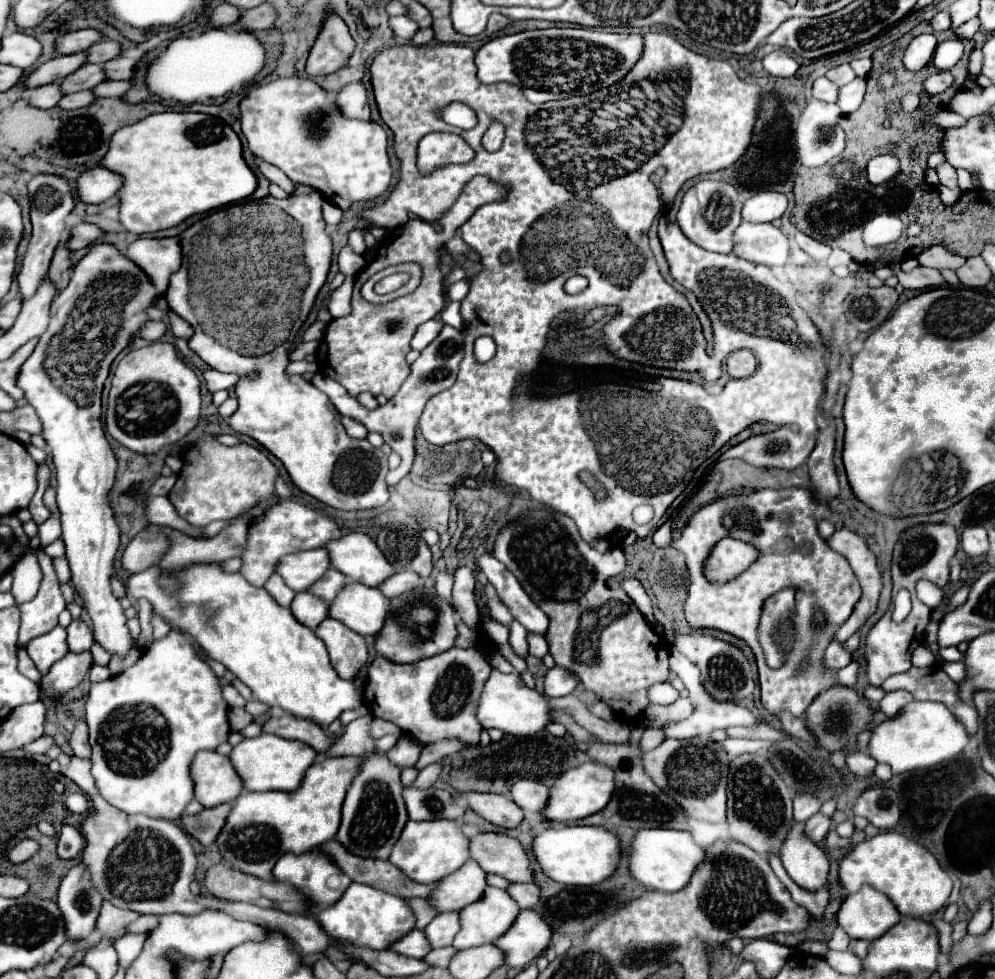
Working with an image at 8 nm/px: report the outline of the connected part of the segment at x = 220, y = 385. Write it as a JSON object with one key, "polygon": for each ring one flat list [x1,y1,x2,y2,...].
{"polygon":[[216,369,204,371,204,379,206,379,206,387,208,387,210,393,216,393,216,391,220,391,220,389,230,389,230,387,234,387,236,381,238,381,236,375,224,375,224,373,216,371]]}

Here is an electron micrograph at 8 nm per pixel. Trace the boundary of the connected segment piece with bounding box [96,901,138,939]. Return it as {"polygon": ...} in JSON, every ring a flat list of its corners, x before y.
{"polygon":[[104,901,96,927,102,929,102,933,106,933,108,937,118,939,118,937,126,935,126,933,124,933,124,925,126,925,126,923,132,923,132,921,136,921,136,919,138,919,138,913,136,913,136,911,118,909,118,907,114,907,112,903]]}

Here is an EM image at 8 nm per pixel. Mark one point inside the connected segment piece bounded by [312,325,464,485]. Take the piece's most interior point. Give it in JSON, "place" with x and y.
{"place":[435,370]}

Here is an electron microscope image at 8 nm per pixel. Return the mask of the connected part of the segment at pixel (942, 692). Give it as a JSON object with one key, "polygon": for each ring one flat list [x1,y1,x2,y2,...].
{"polygon":[[940,665,932,667,912,667,904,673,892,675,882,683,882,689,896,691,906,689,914,695,914,699,924,701,940,701,944,703,966,727,970,735,976,735,978,729,978,711,970,701,962,701,958,697,958,685,948,679]]}

